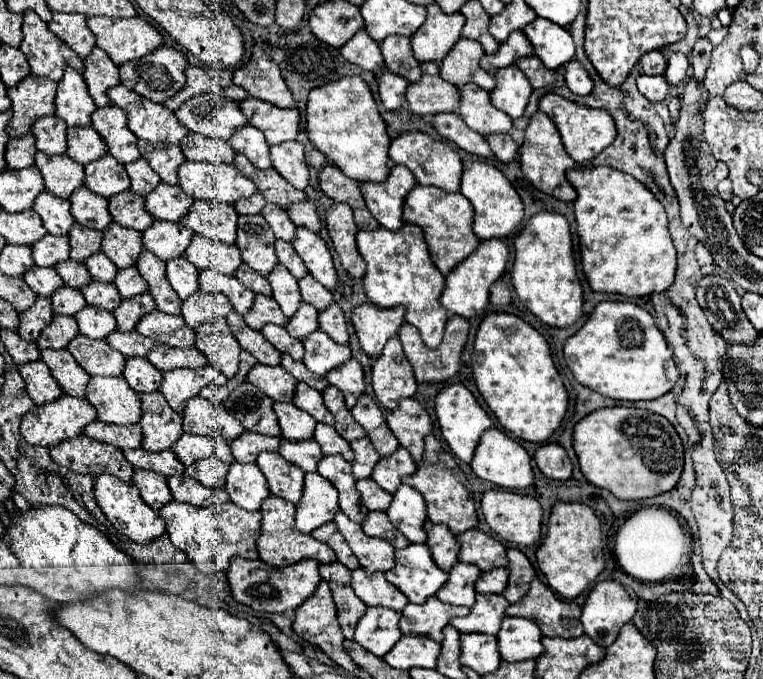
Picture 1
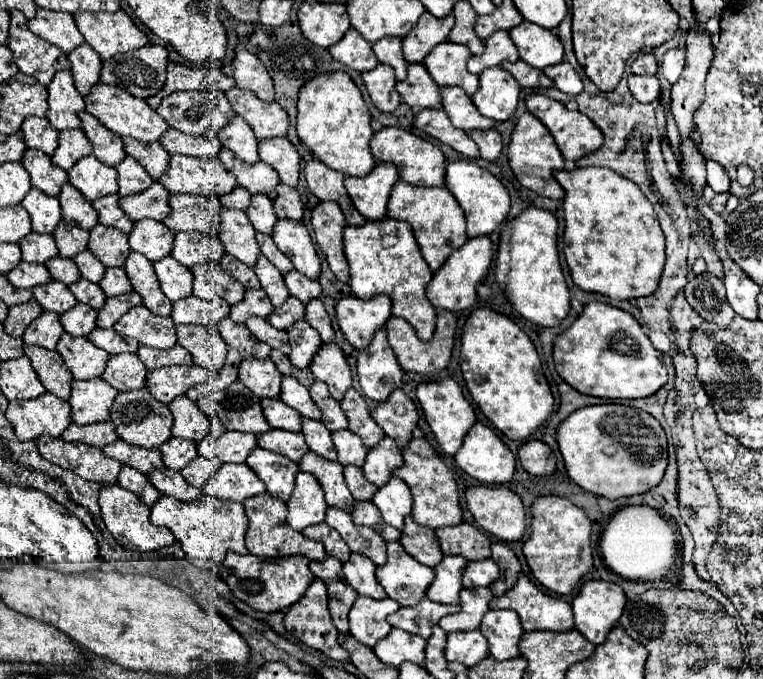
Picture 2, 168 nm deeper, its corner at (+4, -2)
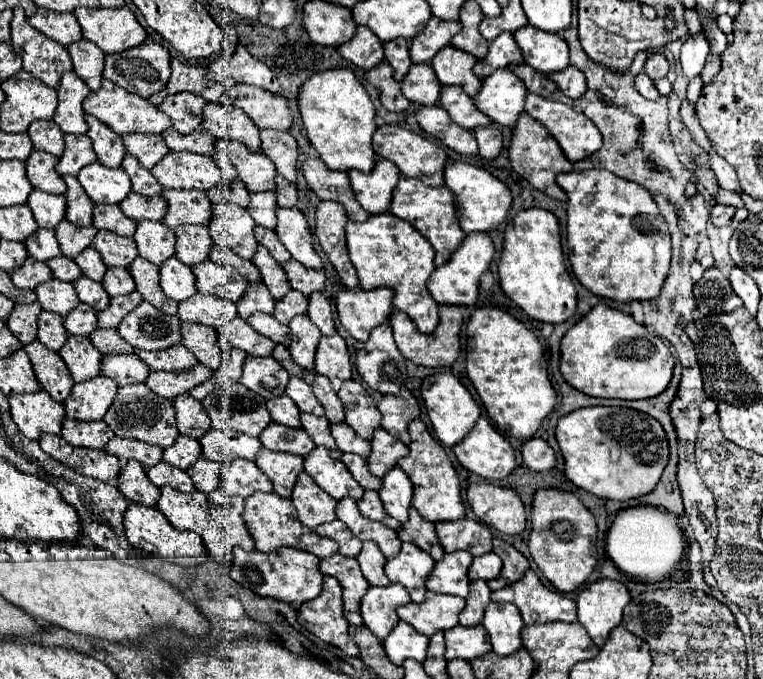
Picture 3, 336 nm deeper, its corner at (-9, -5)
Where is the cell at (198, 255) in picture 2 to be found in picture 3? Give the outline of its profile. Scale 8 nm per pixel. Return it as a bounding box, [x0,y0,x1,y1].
[173,225,213,267]

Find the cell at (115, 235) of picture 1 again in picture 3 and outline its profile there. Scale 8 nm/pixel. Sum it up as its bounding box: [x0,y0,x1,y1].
[93,229,137,267]

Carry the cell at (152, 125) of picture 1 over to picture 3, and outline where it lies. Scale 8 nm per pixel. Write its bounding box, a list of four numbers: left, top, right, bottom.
[83,77,171,135]

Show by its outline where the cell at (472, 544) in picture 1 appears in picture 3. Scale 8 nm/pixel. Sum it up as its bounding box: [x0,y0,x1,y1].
[435,517,493,555]

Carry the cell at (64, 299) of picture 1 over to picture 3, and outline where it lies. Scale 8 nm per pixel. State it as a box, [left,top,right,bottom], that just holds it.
[35,279,79,317]

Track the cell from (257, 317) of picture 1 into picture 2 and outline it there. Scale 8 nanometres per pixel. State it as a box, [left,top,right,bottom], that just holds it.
[230,288,274,324]

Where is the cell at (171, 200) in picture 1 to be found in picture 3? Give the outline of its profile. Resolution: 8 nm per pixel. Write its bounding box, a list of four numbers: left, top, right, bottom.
[119,191,167,223]

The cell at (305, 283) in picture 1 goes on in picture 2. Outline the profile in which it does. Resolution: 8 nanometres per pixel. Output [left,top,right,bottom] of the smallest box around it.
[284,270,322,304]

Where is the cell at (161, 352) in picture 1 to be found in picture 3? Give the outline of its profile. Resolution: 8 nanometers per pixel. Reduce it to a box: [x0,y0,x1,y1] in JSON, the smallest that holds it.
[137,343,197,371]

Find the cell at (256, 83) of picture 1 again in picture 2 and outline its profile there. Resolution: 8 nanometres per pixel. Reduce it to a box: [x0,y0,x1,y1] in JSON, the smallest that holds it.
[230,46,274,102]

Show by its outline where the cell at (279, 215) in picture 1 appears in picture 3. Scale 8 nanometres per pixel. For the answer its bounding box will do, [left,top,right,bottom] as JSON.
[247,191,275,229]

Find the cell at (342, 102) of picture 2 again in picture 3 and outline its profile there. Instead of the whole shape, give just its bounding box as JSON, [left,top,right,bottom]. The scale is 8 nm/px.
[297,69,377,173]

